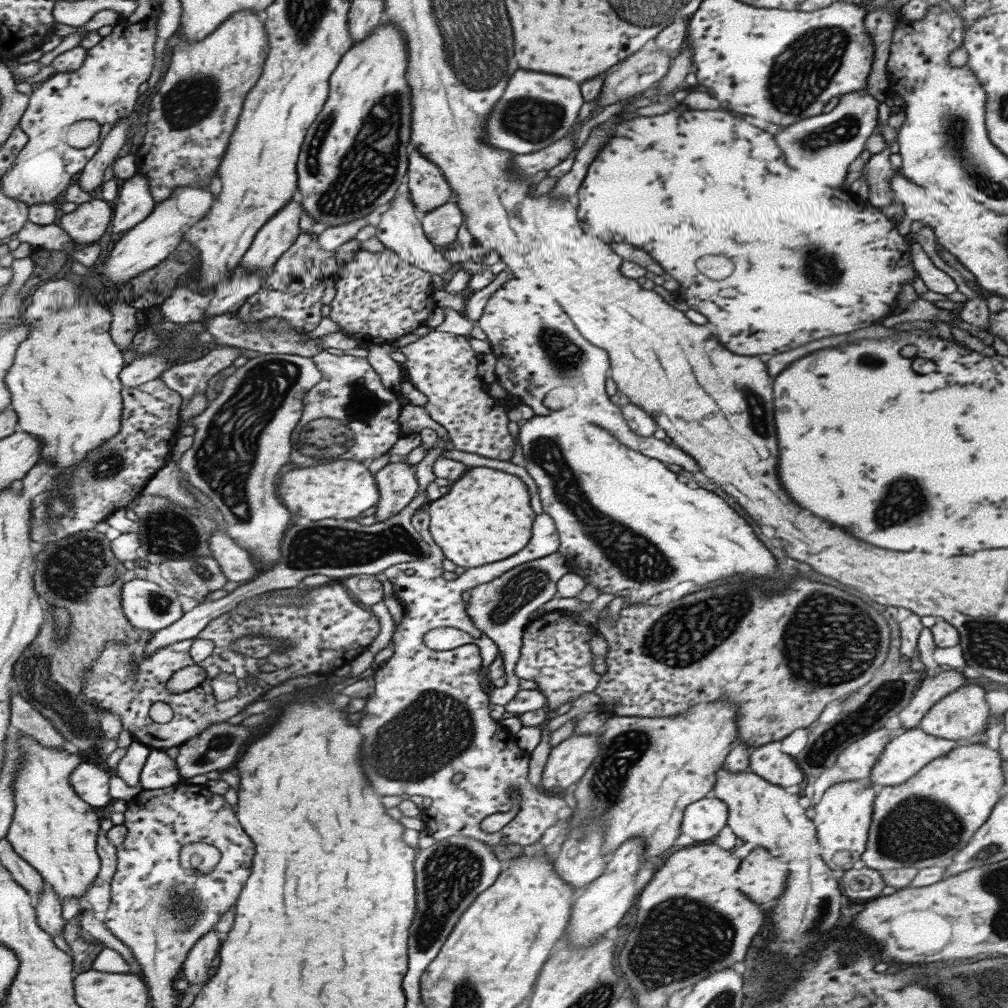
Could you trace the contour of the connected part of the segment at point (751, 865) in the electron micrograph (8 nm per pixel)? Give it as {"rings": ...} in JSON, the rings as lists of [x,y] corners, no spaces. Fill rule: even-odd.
{"rings":[[[755,847],[747,854],[747,860],[741,860],[735,876],[739,882],[737,890],[741,890],[751,902],[763,904],[781,896],[788,869],[781,858],[774,857],[767,849]]]}

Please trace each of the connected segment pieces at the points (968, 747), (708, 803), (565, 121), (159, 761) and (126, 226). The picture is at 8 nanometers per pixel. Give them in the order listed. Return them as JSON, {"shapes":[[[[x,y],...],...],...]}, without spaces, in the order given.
{"shapes":[[[[967,743],[959,744],[954,749],[947,751],[945,754],[934,758],[925,766],[922,766],[912,777],[909,777],[905,782],[895,786],[880,787],[872,802],[871,822],[866,838],[865,850],[861,853],[860,859],[863,860],[864,866],[876,871],[890,868],[921,868],[939,866],[945,858],[951,858],[958,850],[961,850],[973,833],[985,822],[989,816],[991,809],[995,806],[999,796],[1003,794],[1001,788],[1004,785],[1004,776],[1001,768],[1000,754],[997,750],[992,750],[985,743]]],[[[709,797],[700,798],[684,808],[680,832],[692,838],[695,844],[711,842],[726,825],[727,815],[723,801]]],[[[517,70],[505,89],[501,102],[492,110],[486,122],[486,138],[493,146],[510,150],[515,155],[536,153],[547,148],[567,136],[567,132],[577,122],[579,112],[585,110],[585,100],[581,94],[581,83],[556,74],[533,72],[533,70]]],[[[152,749],[140,779],[142,787],[147,790],[187,784],[176,759],[167,756],[165,749]]],[[[136,172],[118,189],[112,232],[117,237],[143,222],[156,207],[152,184],[145,173]]]]}

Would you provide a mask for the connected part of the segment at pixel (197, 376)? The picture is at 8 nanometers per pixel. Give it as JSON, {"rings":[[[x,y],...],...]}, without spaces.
{"rings":[[[223,347],[211,348],[211,351],[205,356],[189,361],[188,363],[181,363],[179,365],[172,364],[160,377],[165,384],[176,390],[184,399],[182,407],[180,408],[181,423],[180,426],[191,426],[188,424],[189,421],[195,417],[200,416],[204,413],[208,406],[209,400],[207,400],[207,389],[209,388],[209,380],[215,377],[215,374],[219,374],[221,370],[233,366],[233,362],[241,356],[240,347]]]}

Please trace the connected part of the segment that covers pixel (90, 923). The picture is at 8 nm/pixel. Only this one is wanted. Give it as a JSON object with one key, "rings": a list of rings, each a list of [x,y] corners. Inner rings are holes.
{"rings":[[[82,903],[82,929],[90,933],[95,940],[101,941],[106,947],[112,948],[116,952],[119,952],[129,964],[131,964],[136,970],[136,973],[140,972],[138,968],[138,962],[133,955],[133,951],[127,945],[125,945],[117,936],[113,935],[113,932],[106,926],[103,916],[97,914],[97,912],[88,903]]]}

